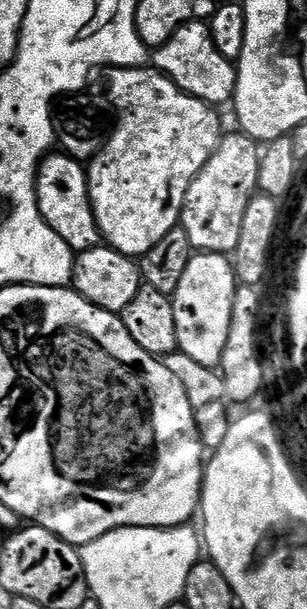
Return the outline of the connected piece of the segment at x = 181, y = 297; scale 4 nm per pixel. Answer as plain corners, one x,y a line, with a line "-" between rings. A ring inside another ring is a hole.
201,252
193,255
182,283
172,295
174,306
174,330
178,330
179,351
190,354
194,362
216,368
226,350
226,338
230,338
230,318
234,310
234,298
238,281
227,255
218,252

